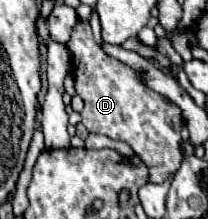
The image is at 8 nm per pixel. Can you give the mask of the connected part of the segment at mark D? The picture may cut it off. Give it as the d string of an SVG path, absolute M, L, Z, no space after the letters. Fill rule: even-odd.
M79 21L67 43L71 53L71 63L75 69L75 89L83 97L85 107L81 111L83 125L89 133L101 133L117 141L131 145L137 157L149 167L149 181L163 183L179 169L183 161L183 141L181 109L167 97L149 89L139 71L123 65L121 61L109 57L93 39L89 21Z

